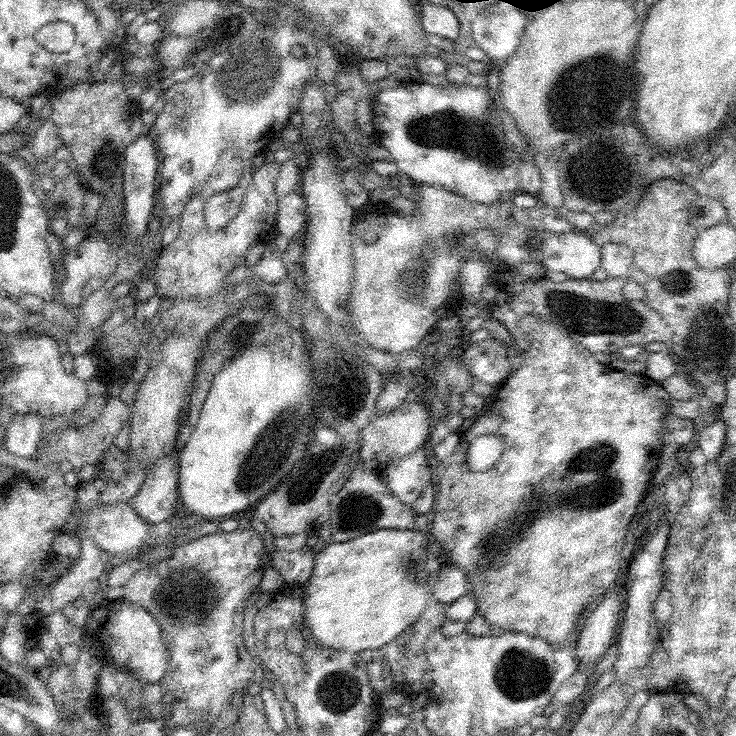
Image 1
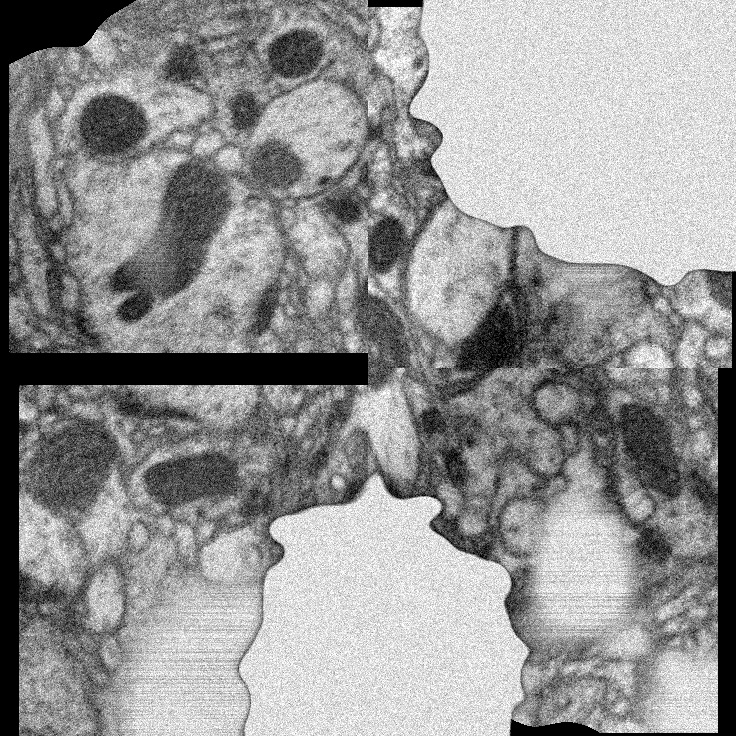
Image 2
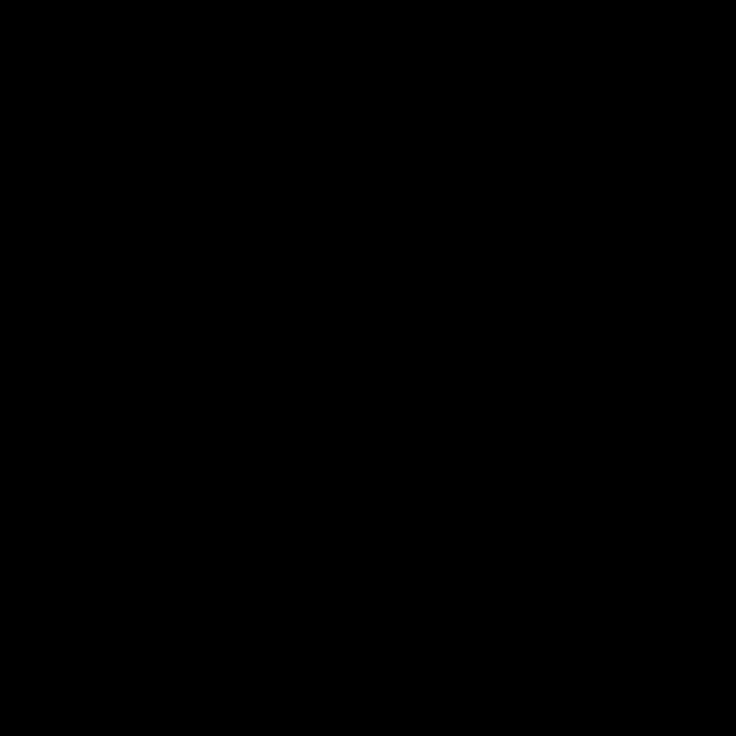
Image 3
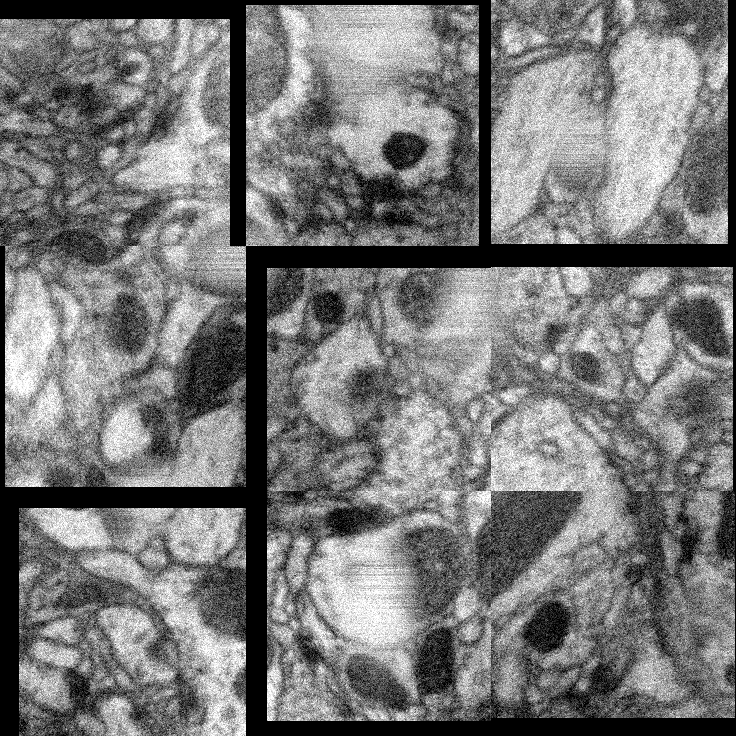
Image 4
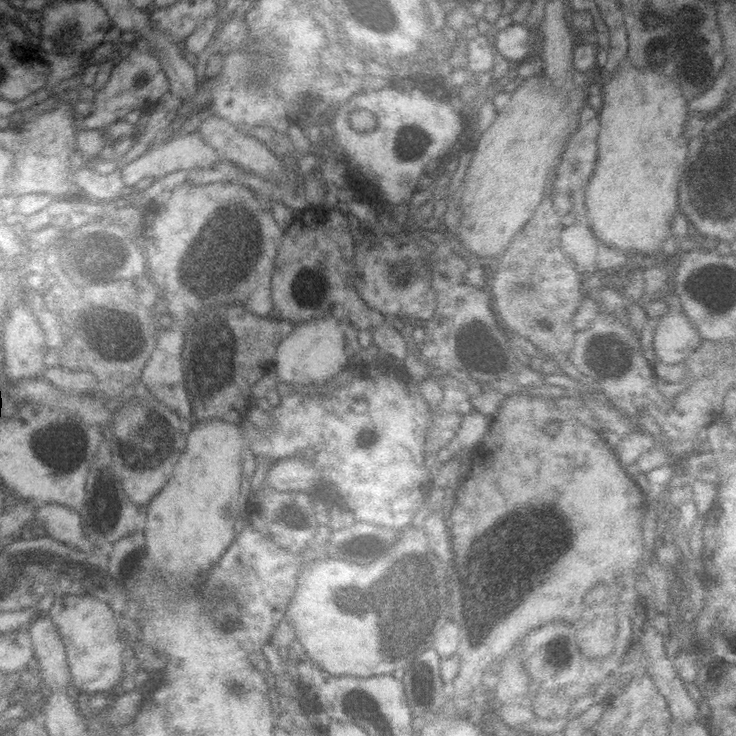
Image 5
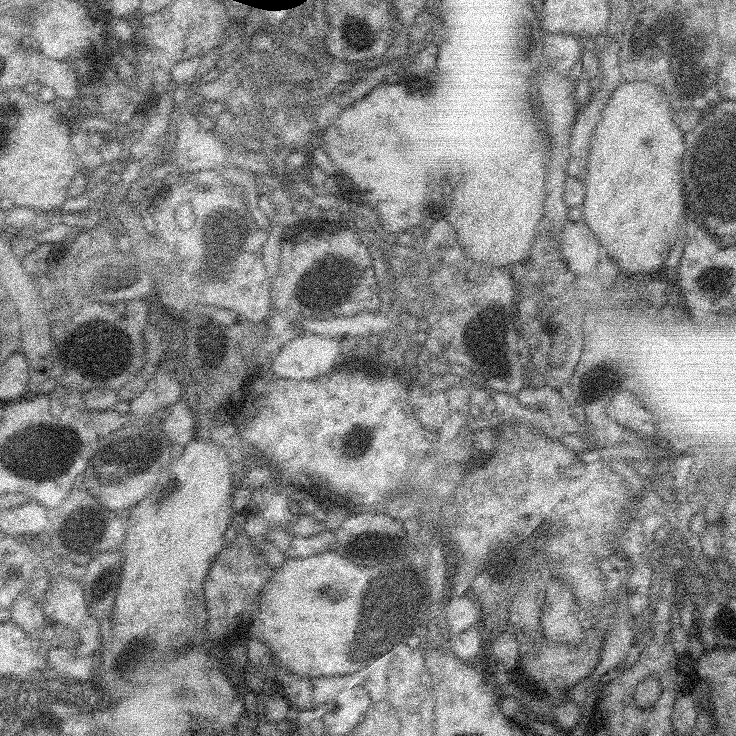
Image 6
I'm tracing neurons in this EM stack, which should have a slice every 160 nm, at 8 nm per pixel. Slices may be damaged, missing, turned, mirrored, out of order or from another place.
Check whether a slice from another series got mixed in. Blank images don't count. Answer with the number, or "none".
none

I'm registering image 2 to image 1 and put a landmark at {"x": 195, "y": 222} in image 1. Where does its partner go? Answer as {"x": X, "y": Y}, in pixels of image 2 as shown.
{"x": 540, "y": 456}

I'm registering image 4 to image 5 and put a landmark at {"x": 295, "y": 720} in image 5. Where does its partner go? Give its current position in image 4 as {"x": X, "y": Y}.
{"x": 307, "y": 683}

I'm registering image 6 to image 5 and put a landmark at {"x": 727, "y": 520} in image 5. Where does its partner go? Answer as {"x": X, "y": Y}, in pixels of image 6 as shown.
{"x": 722, "y": 511}

